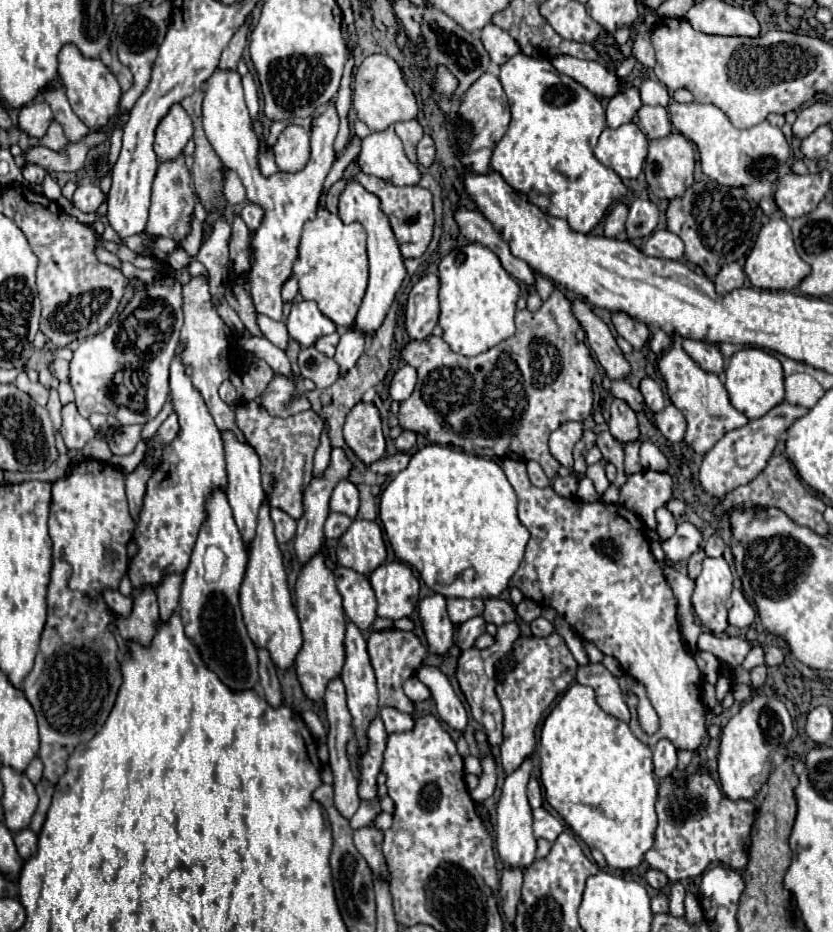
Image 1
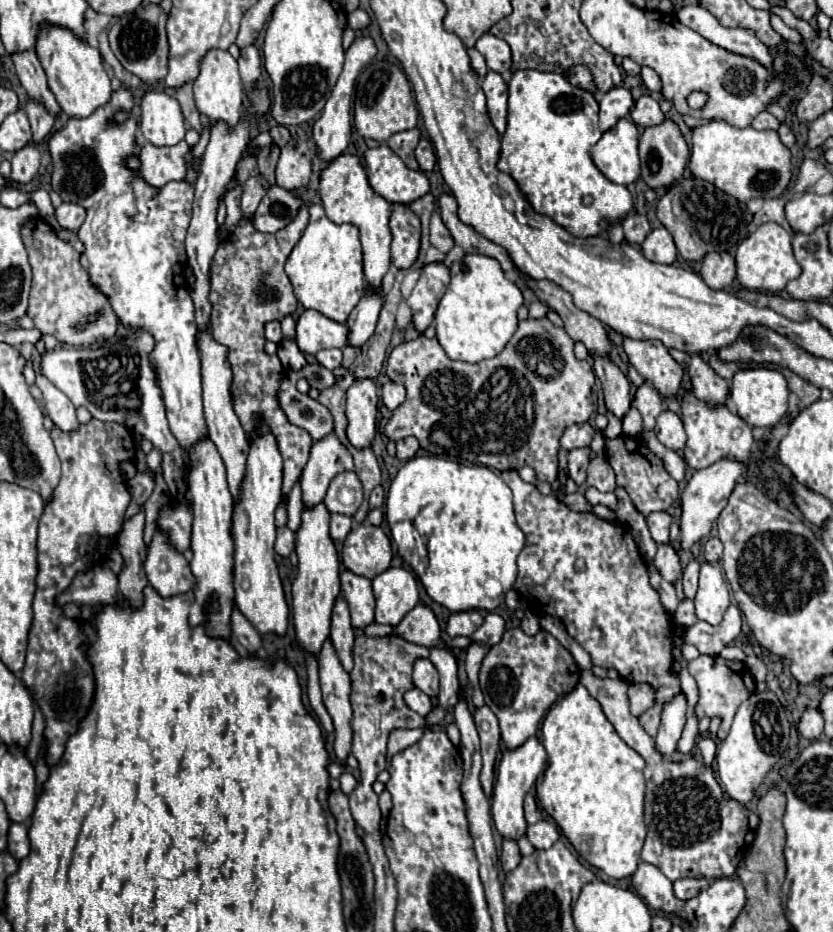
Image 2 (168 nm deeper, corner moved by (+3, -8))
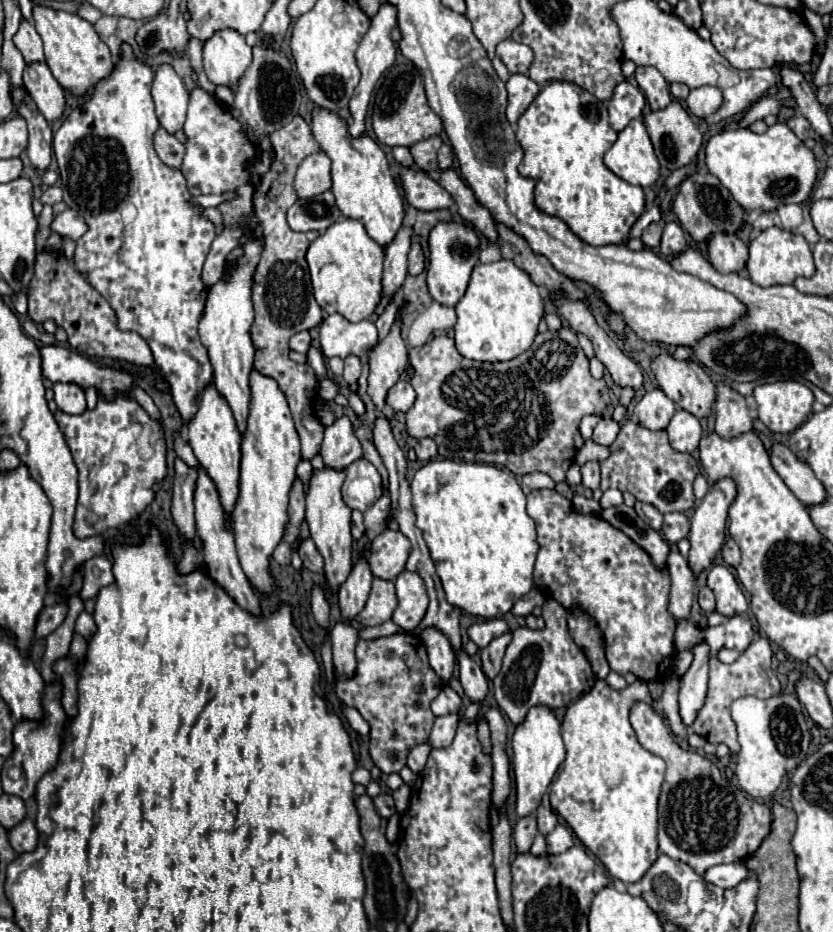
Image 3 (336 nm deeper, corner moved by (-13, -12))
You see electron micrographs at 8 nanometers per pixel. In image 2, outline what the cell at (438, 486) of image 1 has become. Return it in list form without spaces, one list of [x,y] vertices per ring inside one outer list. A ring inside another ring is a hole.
[[[416,456],[412,460],[408,460],[396,474],[396,478],[392,480],[390,484],[390,492],[388,492],[388,500],[386,500],[386,520],[388,520],[388,526],[390,526],[390,532],[392,532],[392,538],[398,546],[398,554],[404,558],[406,564],[410,564],[410,568],[418,574],[418,578],[422,580],[428,596],[446,606],[448,610],[452,612],[460,612],[460,610],[494,610],[502,598],[488,598],[486,592],[484,592],[484,582],[488,578],[496,578],[500,580],[504,592],[508,592],[516,580],[516,558],[520,554],[520,550],[524,548],[524,534],[522,530],[518,528],[516,524],[516,518],[514,518],[514,510],[512,510],[512,490],[504,484],[504,480],[500,476],[496,476],[490,468],[486,466],[464,466],[464,464],[458,464],[458,462],[452,462],[452,460],[446,460],[446,458],[438,458],[438,456]]]

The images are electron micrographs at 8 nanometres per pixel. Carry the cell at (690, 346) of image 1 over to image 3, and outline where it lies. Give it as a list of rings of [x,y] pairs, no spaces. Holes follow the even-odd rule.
[[[724,382],[716,386],[714,414],[716,414],[716,432],[722,438],[732,438],[752,430],[752,416],[746,398]]]

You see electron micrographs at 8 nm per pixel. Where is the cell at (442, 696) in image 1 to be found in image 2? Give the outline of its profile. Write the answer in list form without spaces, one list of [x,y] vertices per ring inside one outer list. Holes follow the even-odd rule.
[[[418,658],[414,662],[414,686],[424,690],[430,698],[438,696],[438,670],[428,658]]]

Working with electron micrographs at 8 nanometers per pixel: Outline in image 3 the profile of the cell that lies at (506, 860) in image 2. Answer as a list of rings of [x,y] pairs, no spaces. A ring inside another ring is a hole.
[[[534,818],[518,820],[518,824],[514,826],[514,842],[516,842],[518,854],[530,852],[530,846],[532,846],[536,834],[538,834],[538,828],[536,828],[536,820]]]

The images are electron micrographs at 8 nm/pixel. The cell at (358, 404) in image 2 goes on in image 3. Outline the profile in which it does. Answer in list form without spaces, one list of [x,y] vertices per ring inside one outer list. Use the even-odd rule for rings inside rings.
[[[398,318],[390,334],[370,354],[366,354],[364,360],[370,364],[368,396],[372,398],[376,410],[382,412],[386,406],[388,390],[400,380],[408,366],[408,350],[400,336]]]

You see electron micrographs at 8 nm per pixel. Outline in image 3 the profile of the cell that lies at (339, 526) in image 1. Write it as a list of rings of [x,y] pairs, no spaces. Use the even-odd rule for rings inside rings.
[[[354,510],[352,512],[352,536],[354,536],[354,540],[360,540],[362,534],[364,534],[364,516],[362,516],[362,512]]]

